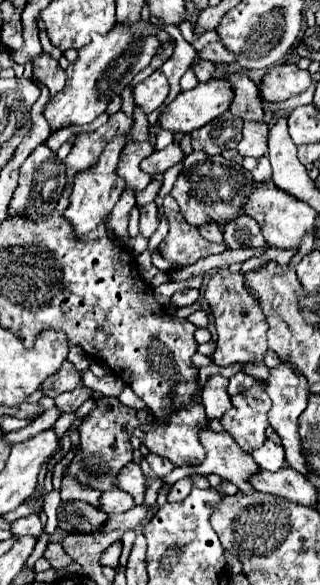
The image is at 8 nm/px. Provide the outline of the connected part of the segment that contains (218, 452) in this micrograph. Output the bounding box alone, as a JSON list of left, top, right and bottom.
[164,428,260,492]

